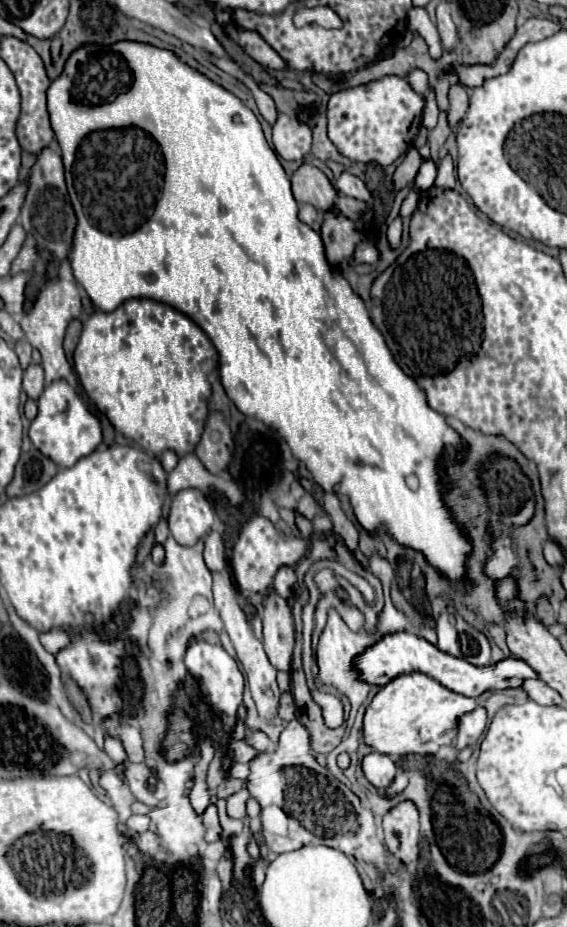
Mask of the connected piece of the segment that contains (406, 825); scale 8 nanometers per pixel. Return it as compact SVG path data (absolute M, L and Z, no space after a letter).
M403 801L383 817L387 849L405 865L419 857L419 813L411 801Z

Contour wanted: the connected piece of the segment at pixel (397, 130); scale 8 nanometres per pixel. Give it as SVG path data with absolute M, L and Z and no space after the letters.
M387 75L379 81L371 81L359 87L339 89L331 95L327 107L329 139L337 149L359 163L375 161L381 167L395 163L413 145L413 139L421 127L421 113L425 97L419 95L403 77Z

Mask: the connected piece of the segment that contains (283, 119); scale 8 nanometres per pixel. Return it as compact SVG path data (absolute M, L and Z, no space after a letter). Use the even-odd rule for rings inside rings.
M279 115L273 125L273 147L287 161L301 161L311 153L311 129L293 115Z

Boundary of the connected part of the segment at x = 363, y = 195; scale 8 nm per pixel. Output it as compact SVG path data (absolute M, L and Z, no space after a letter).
M343 171L339 175L335 185L337 185L339 193L343 193L347 197L353 197L353 199L359 199L359 201L367 201L369 199L369 191L367 191L363 179L359 179L359 177L355 177L355 175L347 173L347 171Z

